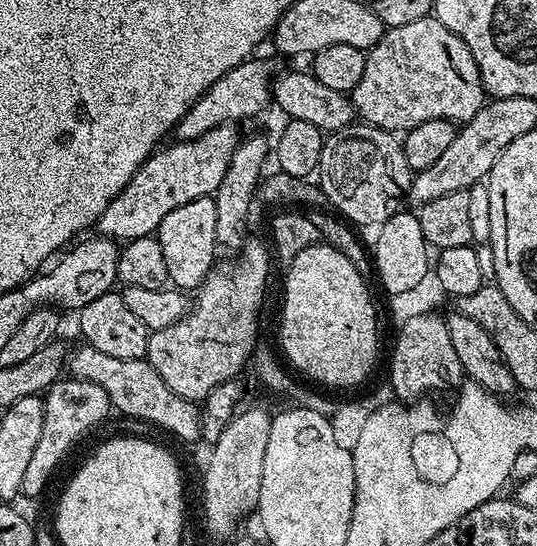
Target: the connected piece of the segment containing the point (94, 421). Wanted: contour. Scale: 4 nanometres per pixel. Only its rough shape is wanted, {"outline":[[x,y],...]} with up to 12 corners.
{"outline":[[60,377],[22,494],[39,495],[67,450],[113,408],[91,379]]}

